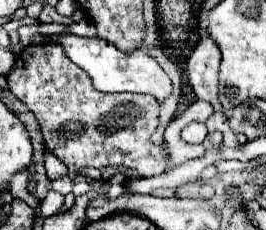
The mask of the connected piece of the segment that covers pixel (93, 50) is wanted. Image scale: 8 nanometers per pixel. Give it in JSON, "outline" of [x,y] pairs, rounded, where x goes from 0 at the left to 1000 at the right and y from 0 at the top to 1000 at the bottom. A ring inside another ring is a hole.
{"outline":[[[244,148],[222,165],[177,165],[184,183],[214,183],[244,209],[244,235],[297,287],[312,296],[335,339],[350,348],[350,374],[380,400],[530,400],[530,409],[568,409],[598,443],[643,417],[643,348],[628,313],[590,278],[583,252],[560,235],[508,217],[492,235],[447,226],[425,191],[350,157],[350,165],[305,165],[282,148]]]}

